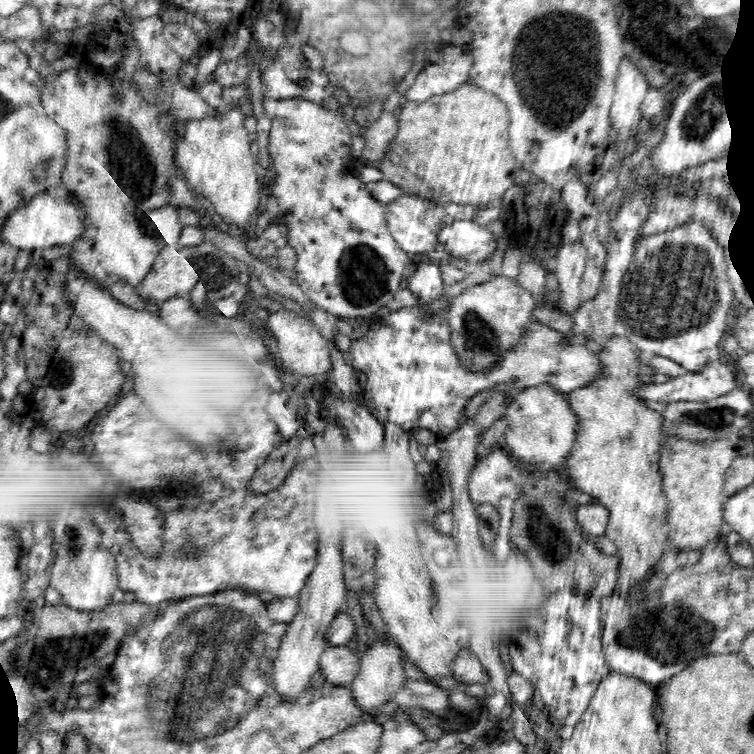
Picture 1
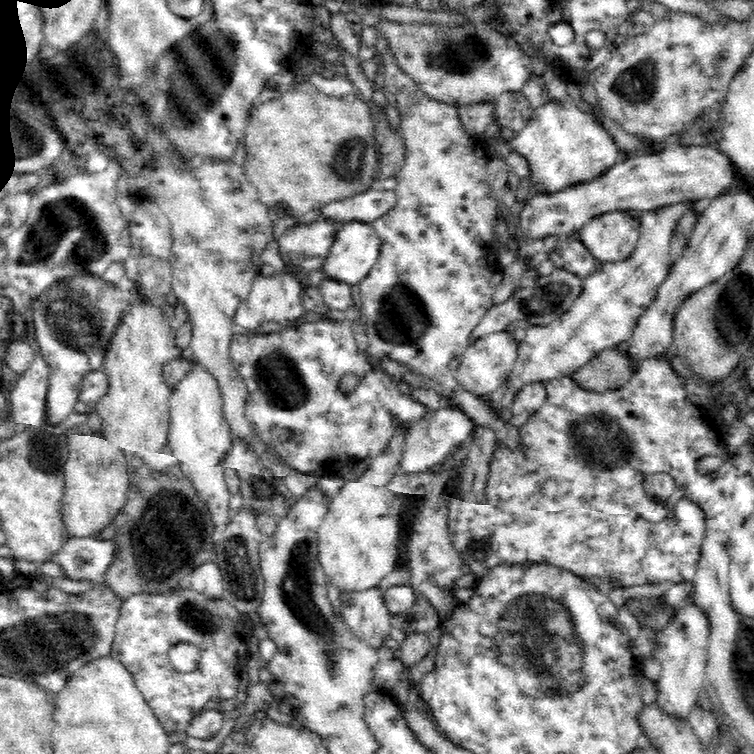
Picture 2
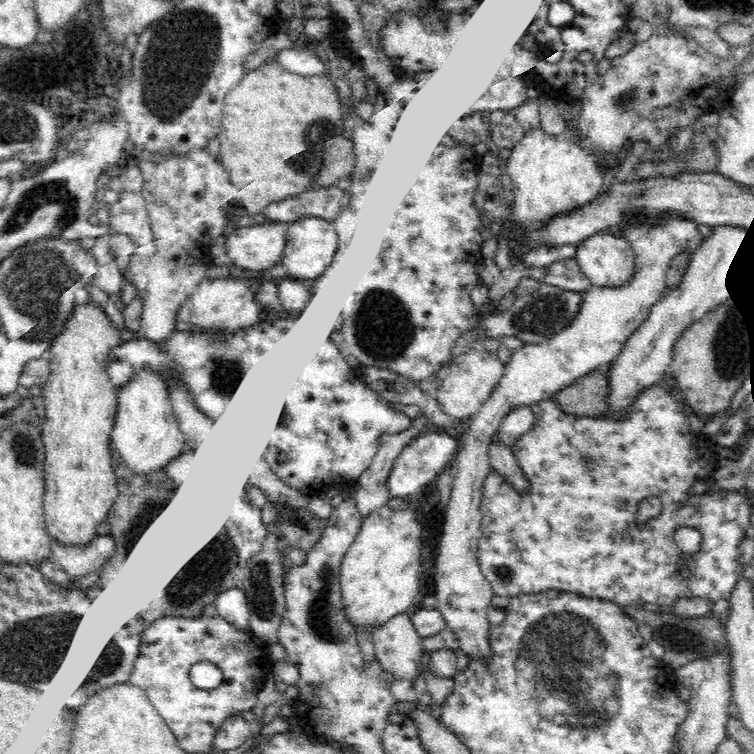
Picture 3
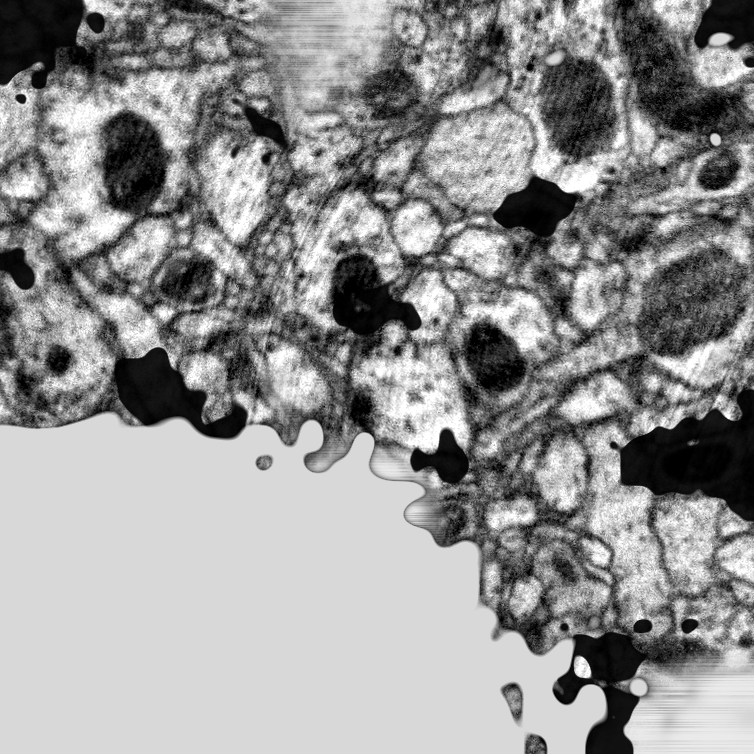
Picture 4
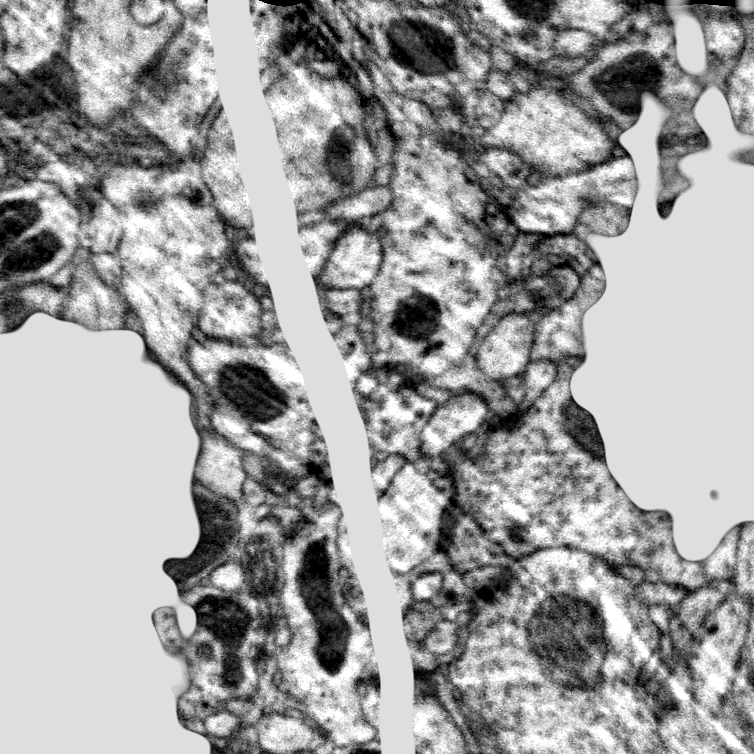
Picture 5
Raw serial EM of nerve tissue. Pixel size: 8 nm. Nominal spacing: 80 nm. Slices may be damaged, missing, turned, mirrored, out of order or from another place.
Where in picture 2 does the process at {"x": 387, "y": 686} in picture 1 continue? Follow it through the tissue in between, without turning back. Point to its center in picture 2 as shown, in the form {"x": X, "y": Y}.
{"x": 365, "y": 613}

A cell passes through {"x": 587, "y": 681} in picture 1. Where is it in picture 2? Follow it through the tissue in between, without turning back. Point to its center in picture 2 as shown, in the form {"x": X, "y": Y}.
{"x": 148, "y": 625}

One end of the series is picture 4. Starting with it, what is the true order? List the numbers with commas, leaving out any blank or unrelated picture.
4, 1, 3, 2, 5

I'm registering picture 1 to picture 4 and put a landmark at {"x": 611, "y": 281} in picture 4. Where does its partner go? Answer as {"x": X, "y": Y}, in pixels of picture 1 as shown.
{"x": 588, "y": 273}

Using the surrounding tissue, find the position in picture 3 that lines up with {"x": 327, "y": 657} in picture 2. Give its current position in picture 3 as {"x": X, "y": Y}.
{"x": 351, "y": 678}

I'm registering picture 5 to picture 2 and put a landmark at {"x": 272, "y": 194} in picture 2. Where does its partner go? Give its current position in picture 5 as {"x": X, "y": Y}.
{"x": 223, "y": 204}

